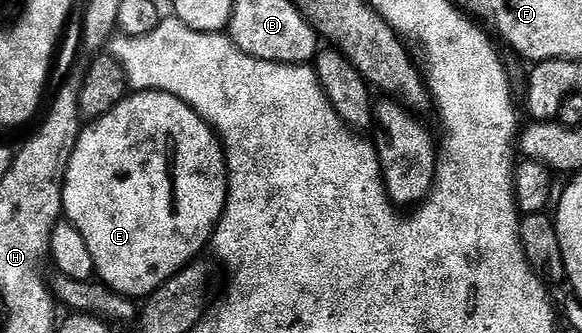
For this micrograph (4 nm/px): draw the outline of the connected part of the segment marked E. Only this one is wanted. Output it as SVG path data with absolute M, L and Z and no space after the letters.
M157 89L136 91L117 103L106 115L95 118L81 128L80 138L72 152L62 188L63 216L69 225L73 225L80 232L82 239L86 239L86 248L90 250L90 256L94 259L95 276L113 293L121 293L129 299L143 299L158 287L162 287L162 283L170 280L178 270L197 260L201 256L200 252L211 242L216 225L228 202L228 158L224 156L224 146L216 136L216 130L210 128L182 99Z

